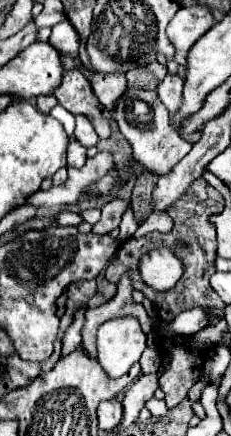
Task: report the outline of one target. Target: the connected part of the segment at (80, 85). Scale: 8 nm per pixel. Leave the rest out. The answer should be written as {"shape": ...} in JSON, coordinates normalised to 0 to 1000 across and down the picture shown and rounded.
{"shape":[[[338,158],[277,167],[260,195],[242,200],[242,209],[225,218],[303,259],[364,264],[364,268],[381,264],[381,273],[398,273],[398,287],[407,287],[416,305],[433,310],[433,319],[476,314],[485,264],[476,264],[476,255],[433,245],[433,236],[416,236],[416,222],[398,218],[398,204],[381,200],[381,181]]]}

